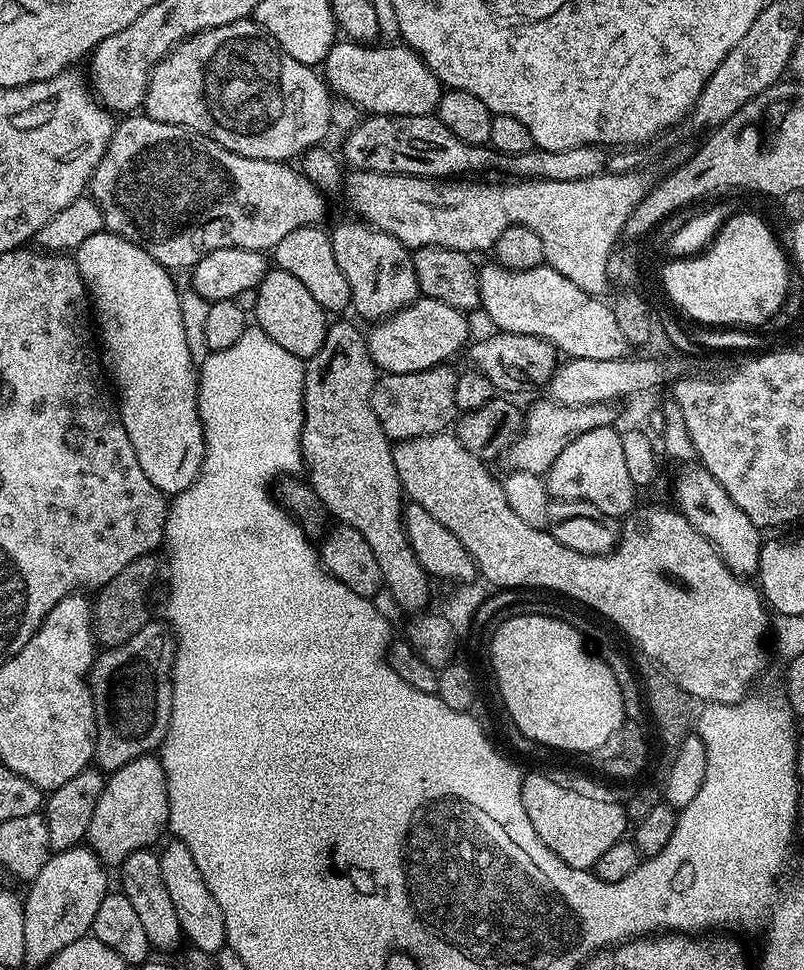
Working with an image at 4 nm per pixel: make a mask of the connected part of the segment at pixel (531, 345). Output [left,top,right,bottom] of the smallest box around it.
[471,331,558,394]

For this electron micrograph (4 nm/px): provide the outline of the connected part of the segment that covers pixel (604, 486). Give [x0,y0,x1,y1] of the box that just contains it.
[546,426,638,518]

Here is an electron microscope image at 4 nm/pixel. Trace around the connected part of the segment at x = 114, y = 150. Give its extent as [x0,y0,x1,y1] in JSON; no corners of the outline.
[90,114,325,270]

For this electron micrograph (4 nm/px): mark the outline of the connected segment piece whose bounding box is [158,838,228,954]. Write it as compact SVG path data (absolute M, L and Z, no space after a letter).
M175 838L169 839L169 841L164 849L159 849L158 855L162 866L162 879L166 882L166 890L170 894L174 910L178 913L183 939L187 943L189 940L200 952L209 952L209 954L220 952L228 942L222 909L218 907L218 902L214 902L214 894L210 894L210 886L206 886L206 882L202 878L202 870L198 870L197 864L194 863L194 854L190 854L190 848Z

